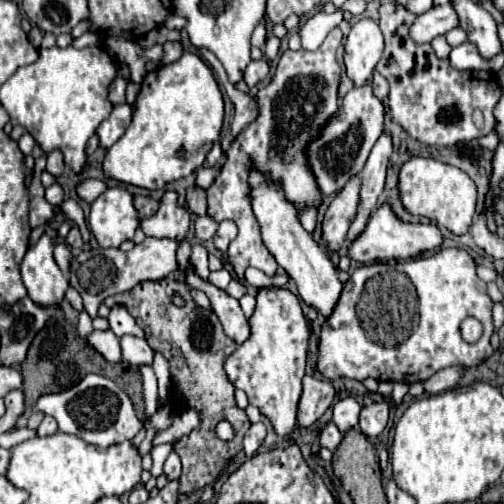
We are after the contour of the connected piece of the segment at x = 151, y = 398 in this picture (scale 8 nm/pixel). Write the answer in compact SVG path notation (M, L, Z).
M151 366L139 368L143 376L143 398L145 398L145 416L147 420L155 414L155 400L157 400L157 376Z

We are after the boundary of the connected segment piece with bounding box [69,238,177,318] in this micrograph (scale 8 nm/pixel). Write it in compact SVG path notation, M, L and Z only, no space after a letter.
M145 238L141 244L137 244L133 250L123 252L119 248L95 248L81 252L77 258L71 260L71 272L69 282L71 286L81 294L85 310L91 318L98 313L99 304L117 292L127 292L135 288L139 282L145 280L163 280L177 268L177 242L165 240L165 238Z

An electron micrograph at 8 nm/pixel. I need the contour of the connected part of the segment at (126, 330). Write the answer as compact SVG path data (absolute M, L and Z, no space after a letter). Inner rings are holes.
M113 306L111 314L109 314L109 326L117 336L123 334L133 334L137 338L145 338L145 332L137 326L137 322L133 320L133 316L123 308L123 306Z

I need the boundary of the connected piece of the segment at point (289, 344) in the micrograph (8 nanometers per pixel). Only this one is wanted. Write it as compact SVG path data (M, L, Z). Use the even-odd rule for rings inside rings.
M259 288L255 300L257 300L255 312L249 318L251 334L231 356L227 356L225 372L235 388L245 390L249 404L257 406L261 414L265 414L271 420L275 432L287 436L297 428L297 400L301 398L301 376L305 374L309 326L307 326L307 318L301 312L301 304L297 296L285 288Z

